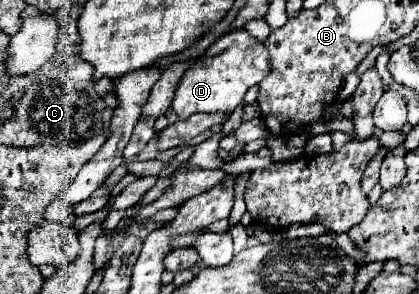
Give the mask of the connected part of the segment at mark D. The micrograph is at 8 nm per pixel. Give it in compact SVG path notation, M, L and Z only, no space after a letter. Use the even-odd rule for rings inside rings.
M246 29L238 33L224 33L214 41L200 57L200 63L190 67L182 77L172 109L180 119L188 119L194 113L232 113L244 99L252 85L258 85L270 73L270 55L264 43L254 39Z

